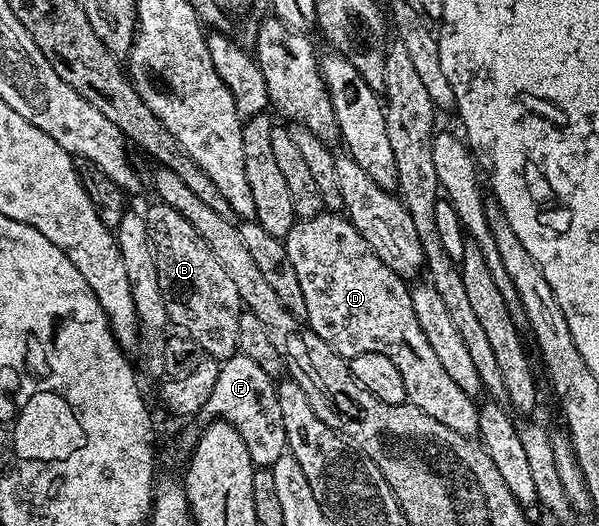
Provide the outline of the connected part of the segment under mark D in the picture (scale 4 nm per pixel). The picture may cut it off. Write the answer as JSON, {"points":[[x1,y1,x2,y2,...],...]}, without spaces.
{"points":[[325,212,313,218,297,221,296,225,292,227,291,232,288,233,284,247,290,256,290,264,294,264,294,272,298,276,298,284,302,284,302,300,304,301,302,310,303,313,308,313,306,324,310,329,318,336,322,336,322,340,326,340,326,344,330,344,330,348,334,348,334,352,342,355,346,360,358,356,362,352,382,352,382,356,387,356,398,367,398,373,402,375,402,384,406,384,406,396,411,405,417,406,422,412,426,412,426,416,434,416,434,420,438,420,438,424,446,424,446,428,458,432,463,438,475,439,479,435,480,425,478,424,478,416,480,411,477,403,472,403,475,402,473,395,468,394,462,388,458,388,458,384,454,384,454,380,450,380,450,375,446,372,446,368,442,368,441,362,438,361,438,355,434,353,434,348,430,348,429,342,426,341,426,332,422,332,421,326,418,325,418,316,414,316,414,304,412,303,412,291,409,283,405,279,399,278,370,249,364,237,352,227,352,223,348,221,347,217,341,216,336,212]]}

